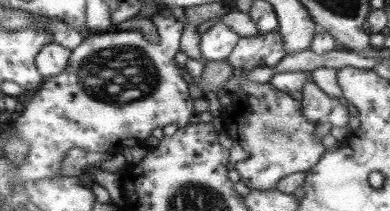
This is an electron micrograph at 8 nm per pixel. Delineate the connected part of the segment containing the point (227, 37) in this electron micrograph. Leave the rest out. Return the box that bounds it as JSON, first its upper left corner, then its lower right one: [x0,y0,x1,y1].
[199,24,239,61]

